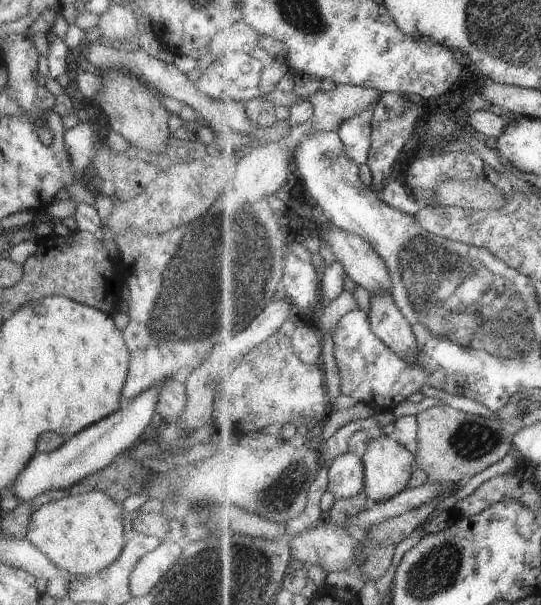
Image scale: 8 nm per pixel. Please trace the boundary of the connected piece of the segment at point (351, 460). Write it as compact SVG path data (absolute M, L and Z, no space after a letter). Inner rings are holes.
M353 451L340 455L329 464L328 491L339 498L349 499L363 492L363 460Z

